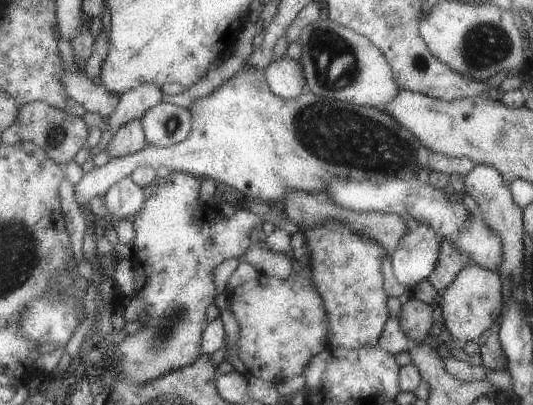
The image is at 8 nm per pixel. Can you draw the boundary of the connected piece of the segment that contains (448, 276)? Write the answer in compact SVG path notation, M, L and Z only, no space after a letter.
M442 238L435 269L429 274L427 280L440 294L469 264L473 263L466 253L463 253L450 239Z

